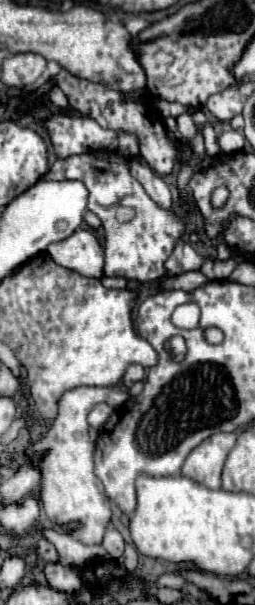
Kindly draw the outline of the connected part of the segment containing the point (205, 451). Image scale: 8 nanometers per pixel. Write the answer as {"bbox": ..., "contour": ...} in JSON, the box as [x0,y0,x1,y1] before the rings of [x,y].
{"bbox":[182,432,236,490],"contour":[[[234,432],[212,434],[188,454],[182,466],[182,474],[186,474],[188,478],[198,478],[198,482],[206,482],[206,486],[214,490],[220,488],[220,474],[234,442],[236,442]]]}

